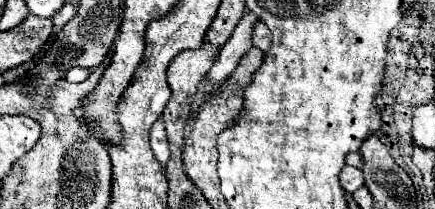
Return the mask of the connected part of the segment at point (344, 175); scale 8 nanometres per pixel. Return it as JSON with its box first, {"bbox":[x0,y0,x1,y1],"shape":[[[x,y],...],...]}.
{"bbox":[339,166,363,192],"shape":[[[345,166],[343,172],[339,174],[341,178],[341,184],[347,192],[355,192],[359,186],[363,186],[363,174],[359,168],[353,168],[353,166]]]}

